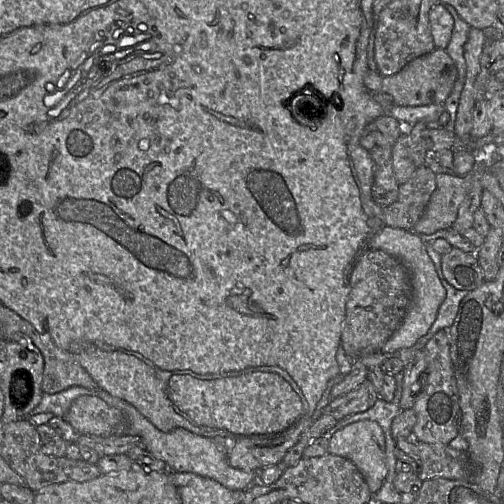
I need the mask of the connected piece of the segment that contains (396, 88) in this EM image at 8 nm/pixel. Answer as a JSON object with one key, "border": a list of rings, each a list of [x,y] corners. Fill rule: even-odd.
{"border":[[[445,49],[432,52],[410,61],[400,72],[382,78],[382,91],[391,95],[396,106],[420,106],[444,103],[458,78],[458,69]]]}

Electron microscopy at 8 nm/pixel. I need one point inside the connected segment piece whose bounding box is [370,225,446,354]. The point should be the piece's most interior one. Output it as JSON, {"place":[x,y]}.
{"place":[428,293]}

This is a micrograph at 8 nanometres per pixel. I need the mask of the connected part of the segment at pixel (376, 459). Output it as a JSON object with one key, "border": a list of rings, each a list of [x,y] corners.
{"border":[[[363,420],[338,430],[329,440],[328,452],[352,461],[373,495],[380,490],[387,476],[386,441],[376,421]]]}

